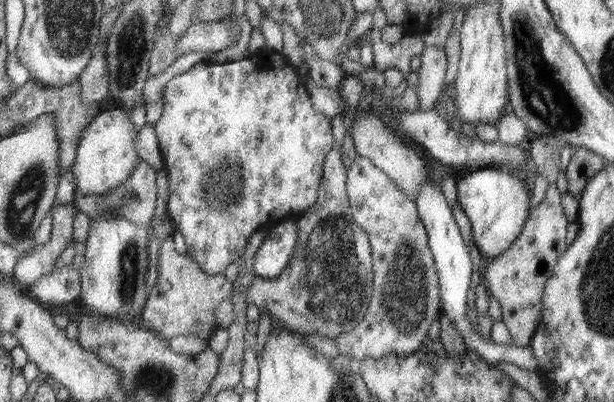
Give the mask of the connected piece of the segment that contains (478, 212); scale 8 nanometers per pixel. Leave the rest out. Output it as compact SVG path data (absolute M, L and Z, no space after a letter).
M484 167L457 182L458 204L471 225L473 243L482 258L501 257L520 237L531 216L532 194L528 182L506 168Z

